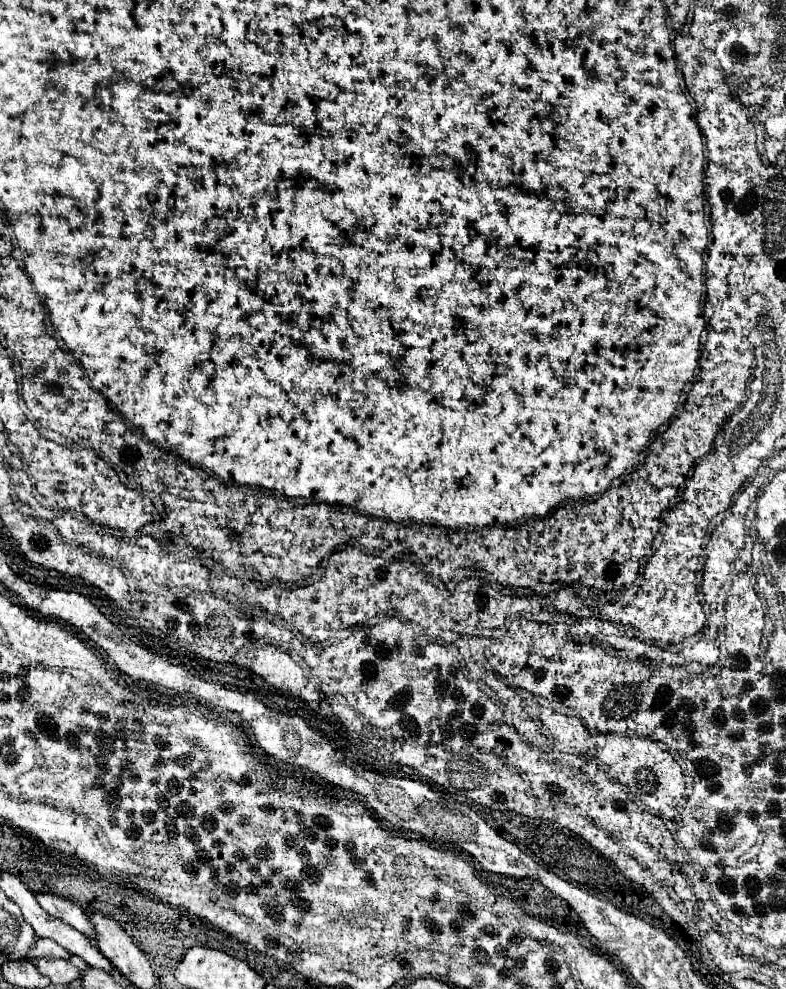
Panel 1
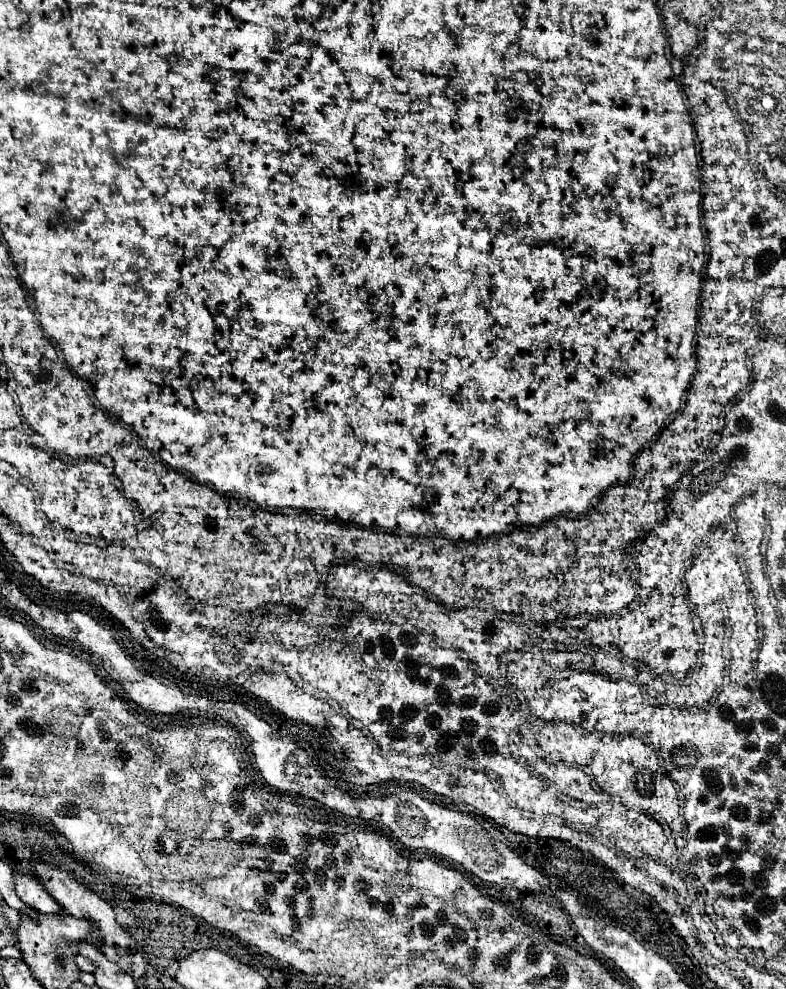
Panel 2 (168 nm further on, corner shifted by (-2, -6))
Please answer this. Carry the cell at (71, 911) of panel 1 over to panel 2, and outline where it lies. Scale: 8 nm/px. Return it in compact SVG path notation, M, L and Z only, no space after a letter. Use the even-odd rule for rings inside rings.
M15 874L15 890L17 896L31 906L33 910L37 910L39 914L53 914L53 916L65 916L63 908L55 902L55 898L51 898L51 894L47 892L47 888L29 876L19 876Z

